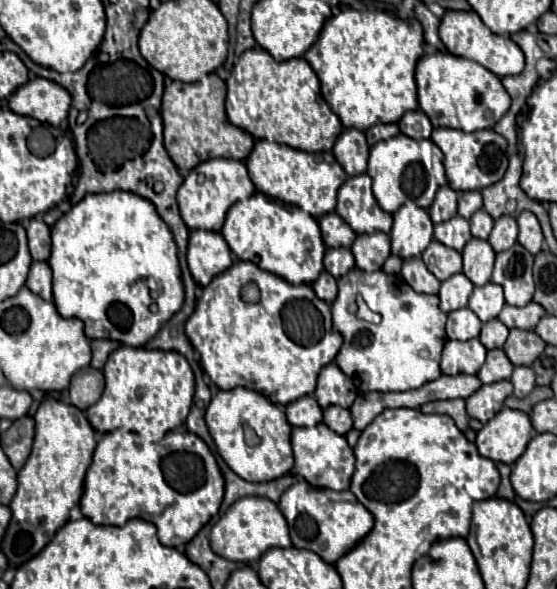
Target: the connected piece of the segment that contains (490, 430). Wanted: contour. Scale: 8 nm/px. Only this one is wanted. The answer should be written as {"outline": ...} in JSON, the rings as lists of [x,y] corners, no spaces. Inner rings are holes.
{"outline":[[[504,407],[478,431],[476,447],[480,455],[510,465],[524,453],[532,435],[534,427],[528,413]]]}

